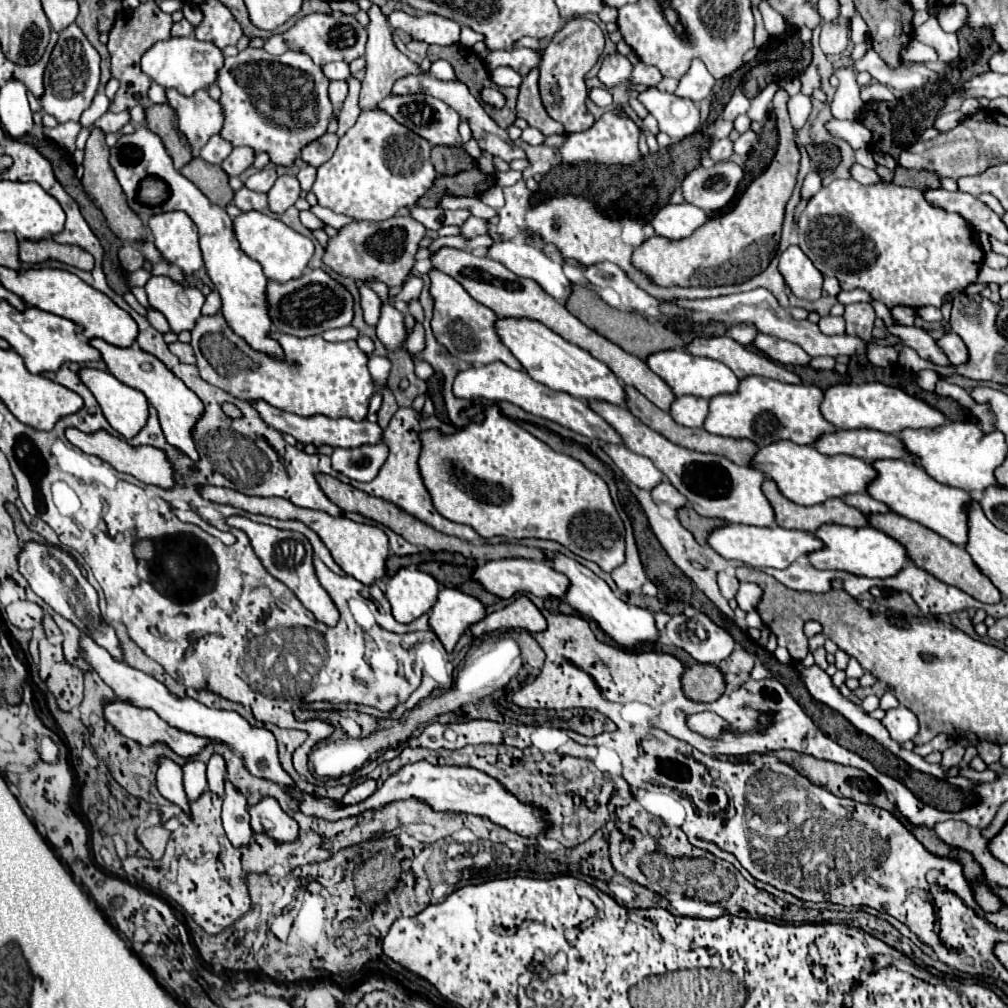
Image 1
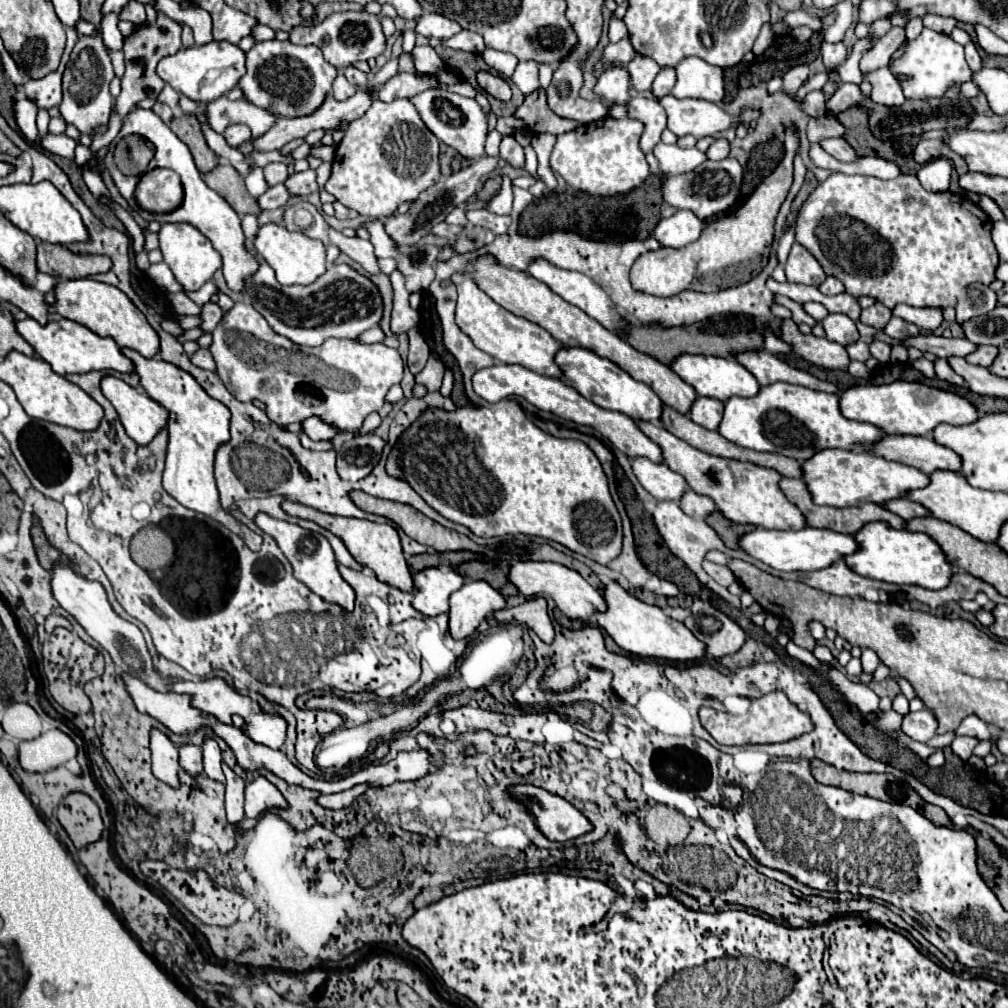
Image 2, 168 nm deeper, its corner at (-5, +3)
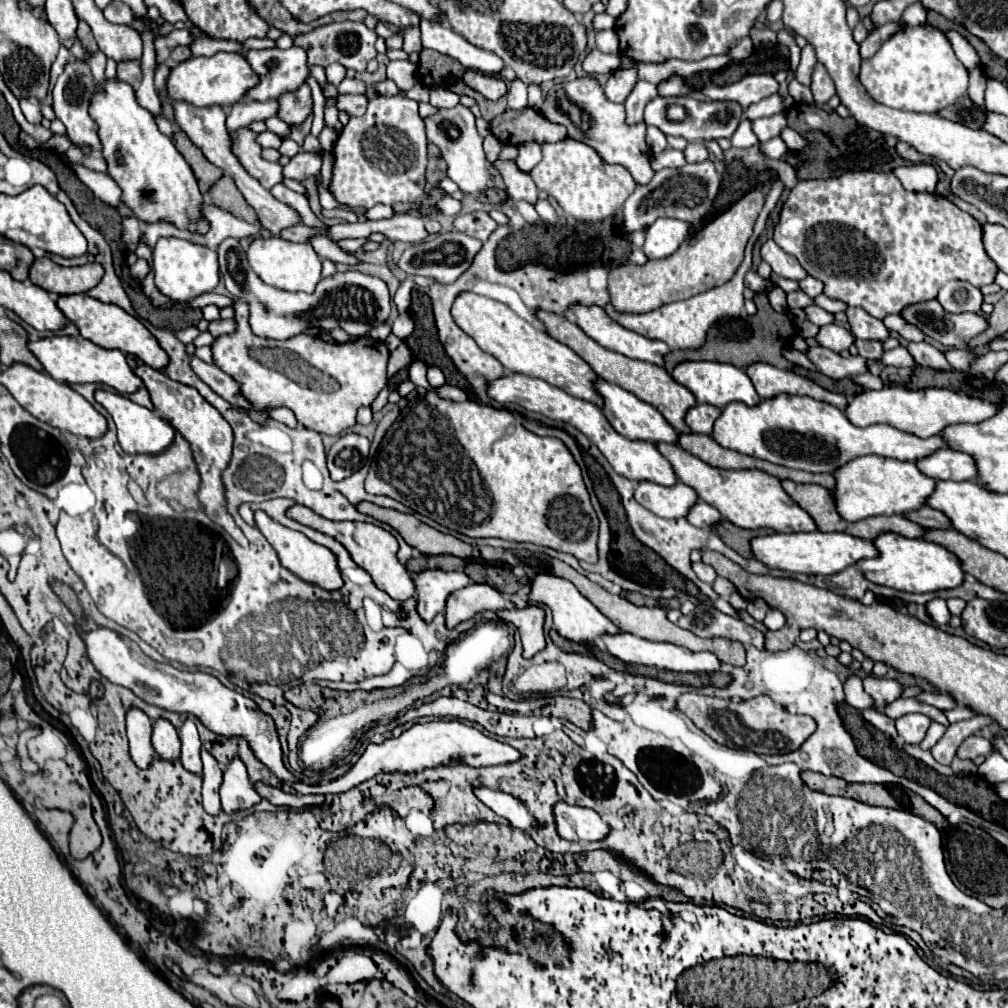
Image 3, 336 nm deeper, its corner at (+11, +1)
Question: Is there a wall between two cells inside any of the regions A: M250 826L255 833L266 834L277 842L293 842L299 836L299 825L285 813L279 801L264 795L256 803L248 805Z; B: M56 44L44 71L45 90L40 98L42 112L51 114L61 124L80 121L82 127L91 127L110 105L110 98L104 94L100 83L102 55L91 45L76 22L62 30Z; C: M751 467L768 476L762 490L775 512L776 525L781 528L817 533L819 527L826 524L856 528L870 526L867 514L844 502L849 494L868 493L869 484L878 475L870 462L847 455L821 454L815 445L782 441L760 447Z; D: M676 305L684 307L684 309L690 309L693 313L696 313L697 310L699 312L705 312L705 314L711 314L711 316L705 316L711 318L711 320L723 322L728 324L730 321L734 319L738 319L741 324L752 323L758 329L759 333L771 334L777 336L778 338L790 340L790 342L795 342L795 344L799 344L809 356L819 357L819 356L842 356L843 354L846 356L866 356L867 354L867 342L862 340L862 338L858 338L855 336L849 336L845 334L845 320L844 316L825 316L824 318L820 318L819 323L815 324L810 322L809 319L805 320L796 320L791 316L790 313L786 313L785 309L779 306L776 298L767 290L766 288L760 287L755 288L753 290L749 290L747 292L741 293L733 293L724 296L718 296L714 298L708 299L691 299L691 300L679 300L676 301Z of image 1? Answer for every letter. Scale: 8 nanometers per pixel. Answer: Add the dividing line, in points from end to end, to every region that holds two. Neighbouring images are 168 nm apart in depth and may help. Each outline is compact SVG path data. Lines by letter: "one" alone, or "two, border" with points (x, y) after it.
A: one
B: two, border (101, 89), (93, 96), (90, 105), (80, 116), (80, 120)
C: two, border (768, 479), (770, 478), (787, 498), (801, 505), (815, 505), (830, 497), (843, 499)
D: two, border (818, 324), (818, 327), (824, 333), (844, 333)

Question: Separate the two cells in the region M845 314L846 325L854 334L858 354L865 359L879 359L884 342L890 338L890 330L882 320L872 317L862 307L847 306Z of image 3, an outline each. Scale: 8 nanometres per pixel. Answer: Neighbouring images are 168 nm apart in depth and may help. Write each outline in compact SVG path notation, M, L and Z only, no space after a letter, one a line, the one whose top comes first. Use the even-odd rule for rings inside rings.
M847 306L845 314L846 325L854 334L855 340L873 340L884 344L890 338L890 330L883 321L869 315L862 307Z
M855 340L855 347L857 347L860 356L870 360L879 359L883 352L883 344L879 343L879 341Z

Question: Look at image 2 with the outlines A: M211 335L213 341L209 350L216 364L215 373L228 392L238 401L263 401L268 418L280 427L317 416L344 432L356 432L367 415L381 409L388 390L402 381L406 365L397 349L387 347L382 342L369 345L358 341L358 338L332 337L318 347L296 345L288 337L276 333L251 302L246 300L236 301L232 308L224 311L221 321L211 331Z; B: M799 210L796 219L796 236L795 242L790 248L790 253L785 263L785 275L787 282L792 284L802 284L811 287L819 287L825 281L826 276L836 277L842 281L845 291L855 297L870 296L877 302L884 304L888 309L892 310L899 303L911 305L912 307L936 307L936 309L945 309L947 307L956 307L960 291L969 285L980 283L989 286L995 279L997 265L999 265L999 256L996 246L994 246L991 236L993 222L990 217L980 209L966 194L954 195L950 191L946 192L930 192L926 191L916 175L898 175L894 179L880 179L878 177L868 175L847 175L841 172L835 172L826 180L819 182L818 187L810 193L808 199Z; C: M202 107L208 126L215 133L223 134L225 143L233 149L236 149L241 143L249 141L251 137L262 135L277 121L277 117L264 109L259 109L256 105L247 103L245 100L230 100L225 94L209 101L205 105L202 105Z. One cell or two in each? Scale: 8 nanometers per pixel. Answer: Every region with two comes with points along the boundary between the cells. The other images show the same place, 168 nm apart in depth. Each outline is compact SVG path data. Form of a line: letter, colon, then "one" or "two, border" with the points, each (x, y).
A: one
B: two, border (795, 242), (799, 242), (816, 259), (826, 275)
C: two, border (223, 133), (230, 124), (242, 123), (248, 128), (251, 136)

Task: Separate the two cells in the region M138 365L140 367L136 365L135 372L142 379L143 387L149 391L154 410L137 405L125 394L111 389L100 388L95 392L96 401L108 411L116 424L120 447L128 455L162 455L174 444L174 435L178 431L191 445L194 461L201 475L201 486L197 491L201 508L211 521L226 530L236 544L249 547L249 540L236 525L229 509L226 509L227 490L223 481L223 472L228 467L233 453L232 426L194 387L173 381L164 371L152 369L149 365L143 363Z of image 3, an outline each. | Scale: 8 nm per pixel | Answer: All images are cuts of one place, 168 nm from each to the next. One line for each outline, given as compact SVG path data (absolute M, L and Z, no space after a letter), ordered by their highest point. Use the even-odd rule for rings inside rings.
M143 363L135 367L135 372L142 379L143 387L149 391L157 416L168 421L175 432L179 432L191 445L197 470L201 475L201 486L197 497L207 517L218 526L222 526L231 538L241 547L249 547L249 540L236 525L229 509L226 509L227 490L223 481L223 472L228 467L233 453L234 433L229 422L220 415L218 409L208 403L204 396L188 385L170 379L164 371L152 369Z
M100 388L95 392L95 399L112 417L116 424L119 445L128 455L162 455L174 444L174 427L162 417L157 416L155 410L137 405L125 394L106 388Z

